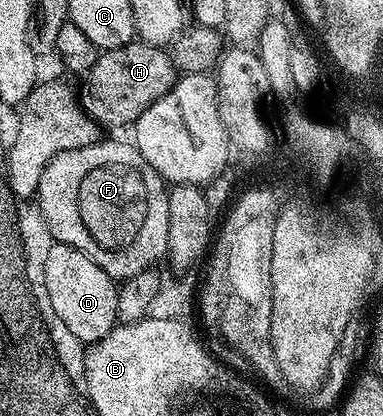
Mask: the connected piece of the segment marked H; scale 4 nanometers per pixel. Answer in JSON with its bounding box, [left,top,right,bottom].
[80,41,179,127]

